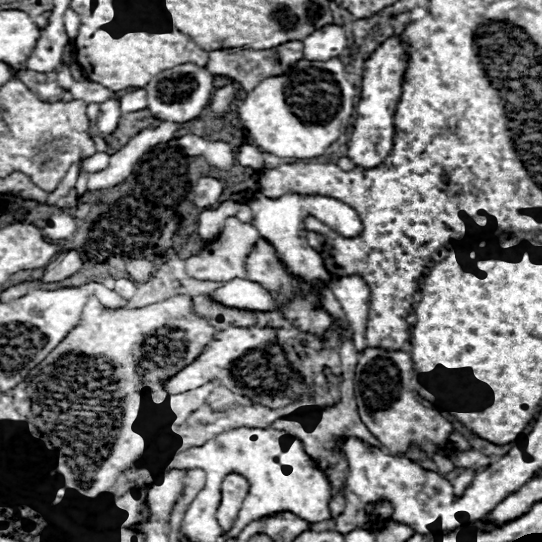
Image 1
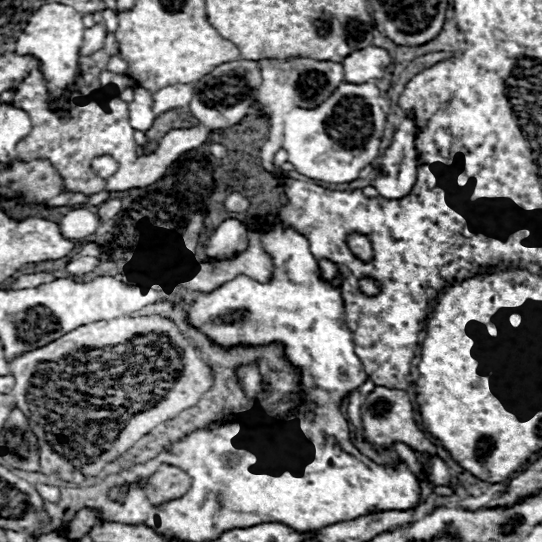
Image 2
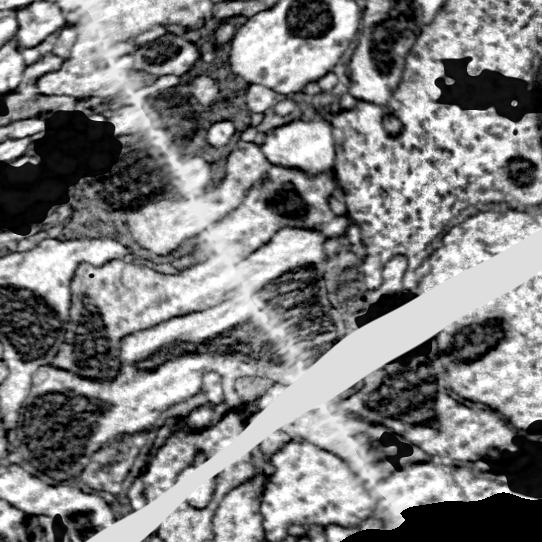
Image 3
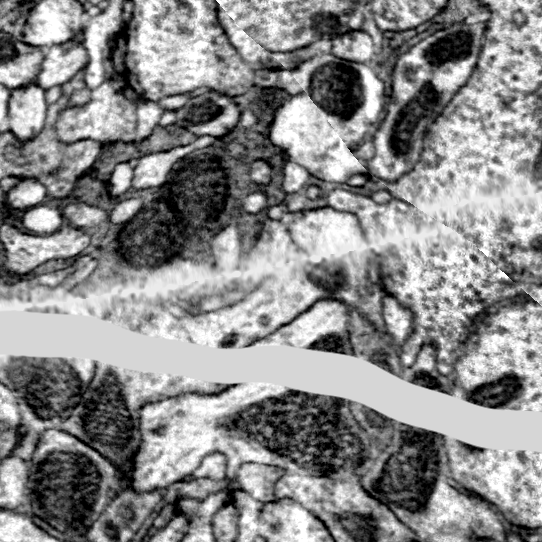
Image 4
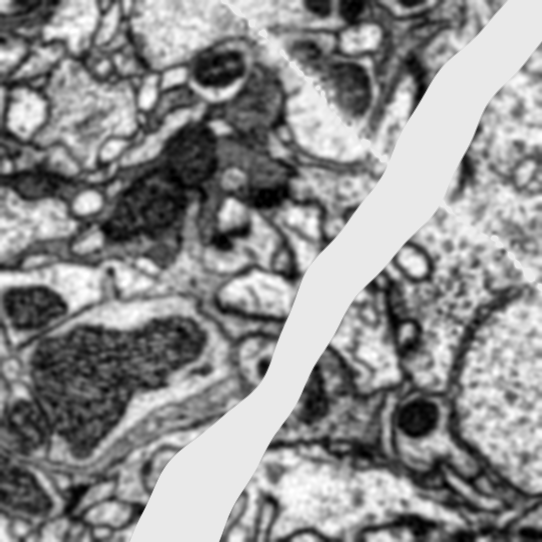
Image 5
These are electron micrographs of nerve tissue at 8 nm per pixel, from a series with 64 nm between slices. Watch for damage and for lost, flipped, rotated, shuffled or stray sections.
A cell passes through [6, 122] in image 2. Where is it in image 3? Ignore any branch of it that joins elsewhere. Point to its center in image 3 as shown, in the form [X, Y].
[7, 67]

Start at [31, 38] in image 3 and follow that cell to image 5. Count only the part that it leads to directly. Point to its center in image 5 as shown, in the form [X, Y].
[45, 57]

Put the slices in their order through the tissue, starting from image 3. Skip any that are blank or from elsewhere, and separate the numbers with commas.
3, 4, 1, 5, 2

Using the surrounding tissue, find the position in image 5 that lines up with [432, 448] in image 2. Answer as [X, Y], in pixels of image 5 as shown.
[471, 458]

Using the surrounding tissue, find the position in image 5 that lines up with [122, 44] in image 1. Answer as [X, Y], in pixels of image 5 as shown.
[168, 22]

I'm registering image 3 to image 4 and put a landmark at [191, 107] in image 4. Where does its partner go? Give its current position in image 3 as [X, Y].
[154, 45]

